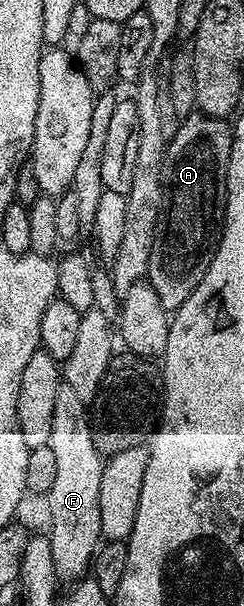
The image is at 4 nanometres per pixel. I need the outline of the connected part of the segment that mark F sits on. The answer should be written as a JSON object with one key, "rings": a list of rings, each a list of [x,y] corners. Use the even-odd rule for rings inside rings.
{"rings":[[[60,384],[58,395],[54,395],[54,423],[47,443],[54,451],[58,476],[54,479],[54,487],[50,487],[46,495],[48,517],[52,520],[52,530],[47,530],[46,536],[50,539],[57,578],[64,580],[65,577],[68,583],[83,578],[89,572],[102,541],[98,523],[98,491],[105,458],[95,447],[90,413],[84,409],[87,409],[85,401],[69,385]]]}

